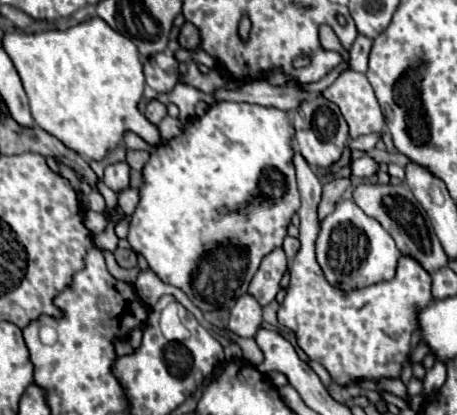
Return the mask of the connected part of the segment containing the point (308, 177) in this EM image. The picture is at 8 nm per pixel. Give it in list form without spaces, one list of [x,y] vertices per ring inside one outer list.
[[[297,148],[293,154],[293,164],[301,196],[301,248],[289,268],[291,284],[279,308],[279,324],[295,330],[297,342],[305,354],[311,360],[323,364],[337,384],[353,384],[357,378],[369,378],[373,382],[381,376],[399,378],[399,372],[409,354],[411,334],[417,326],[417,310],[433,300],[431,276],[415,258],[401,256],[397,262],[397,272],[391,280],[353,290],[349,294],[329,286],[315,260],[315,240],[319,234],[317,204],[321,200],[321,182]]]

